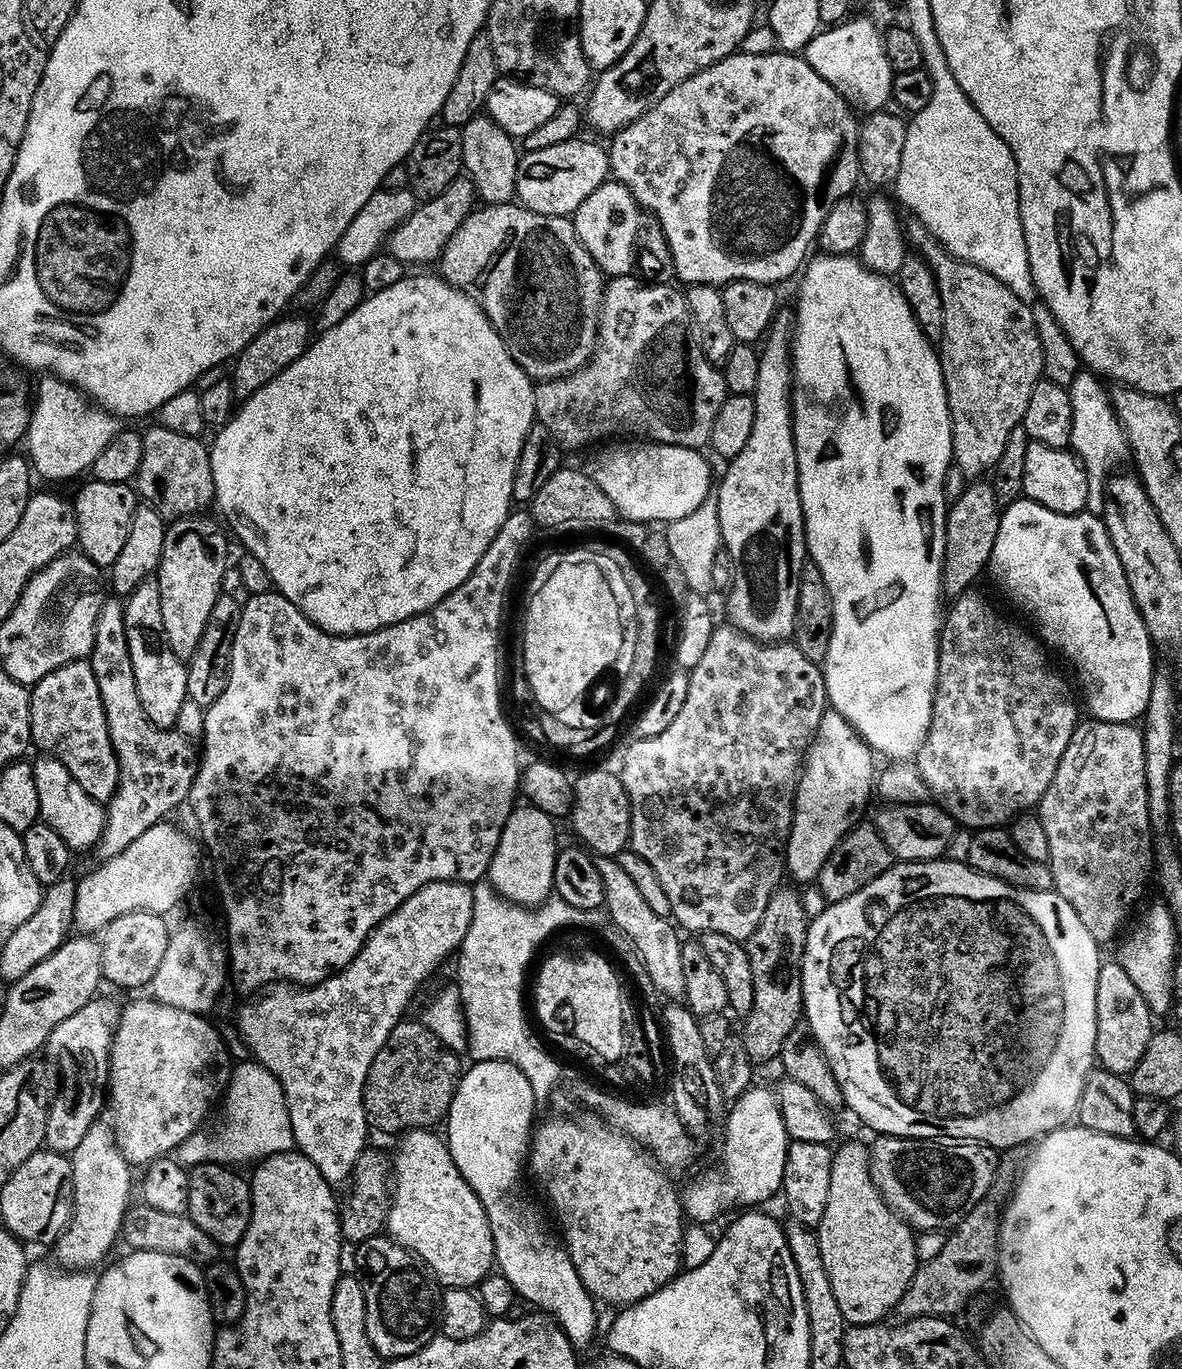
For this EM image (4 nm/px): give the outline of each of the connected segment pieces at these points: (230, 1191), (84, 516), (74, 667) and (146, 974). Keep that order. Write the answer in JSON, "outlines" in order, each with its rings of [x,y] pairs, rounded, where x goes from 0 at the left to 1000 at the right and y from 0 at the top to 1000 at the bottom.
{"outlines":[[[[170,852],[162,857],[158,885],[163,893],[186,910],[202,909],[213,893],[213,869],[209,861],[190,852]]],[[[79,350],[77,353],[63,364],[67,394],[69,395],[70,402],[84,416],[94,416],[103,405],[103,399],[108,395],[112,379],[117,370],[116,357],[111,353],[94,354],[82,350]]],[[[74,484],[52,486],[26,503],[27,538],[61,564],[76,583],[91,586],[101,574],[101,558],[91,533],[83,496]]],[[[125,665],[102,667],[85,681],[83,695],[86,700],[87,715],[102,722],[123,722],[132,711],[142,692],[139,669]]]]}

